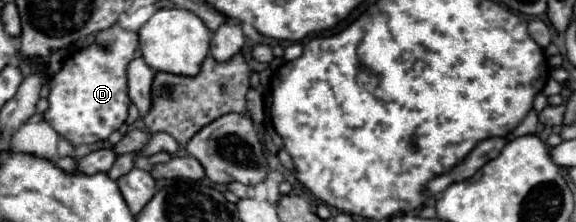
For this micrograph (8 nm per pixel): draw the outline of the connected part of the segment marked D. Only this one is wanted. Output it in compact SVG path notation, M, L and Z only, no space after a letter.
M113 24L111 28L105 28L97 32L95 42L87 48L81 48L73 56L69 56L61 70L51 76L49 80L49 108L43 114L43 120L53 126L53 130L63 136L67 142L71 142L75 148L83 144L95 144L101 140L107 140L117 128L121 128L129 116L131 98L127 92L127 66L133 60L133 52L139 46L139 36L135 32L129 32L121 28L119 24Z

